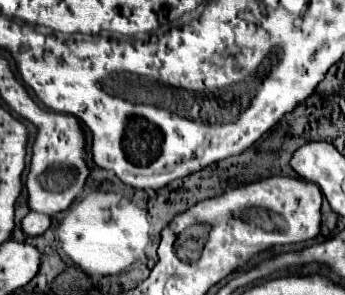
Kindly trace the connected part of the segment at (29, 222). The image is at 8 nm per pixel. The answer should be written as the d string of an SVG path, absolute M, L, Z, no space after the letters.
M28 212L26 218L22 220L22 230L28 236L40 236L52 226L52 216L50 214L38 214L38 212Z

